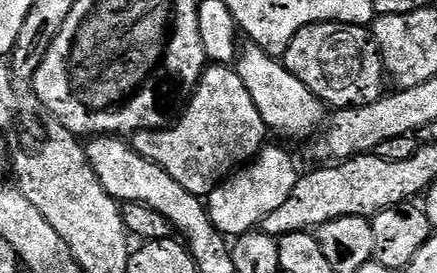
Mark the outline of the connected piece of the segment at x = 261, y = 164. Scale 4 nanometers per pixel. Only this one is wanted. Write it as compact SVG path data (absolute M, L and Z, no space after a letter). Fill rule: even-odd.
M268 144L242 169L235 171L206 198L213 226L227 238L235 238L255 229L263 217L288 200L300 177L293 158L282 148Z

